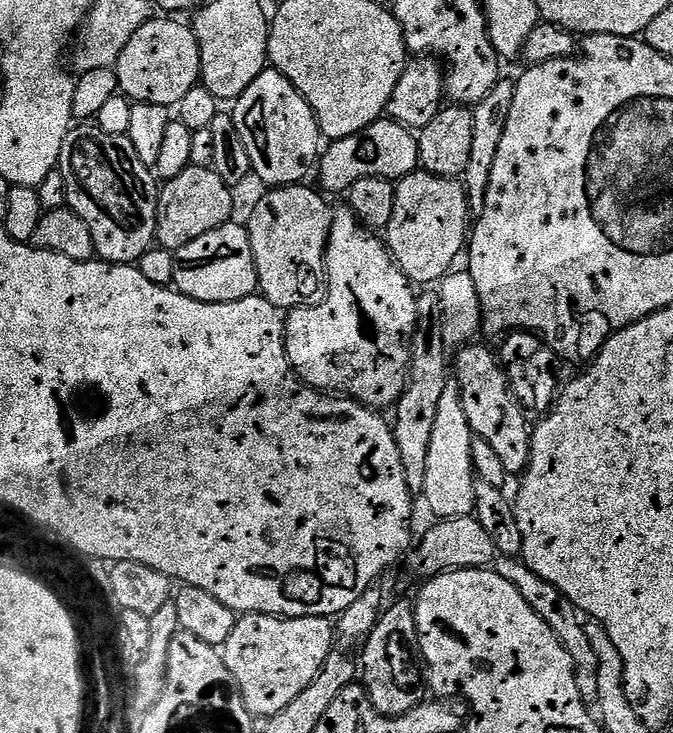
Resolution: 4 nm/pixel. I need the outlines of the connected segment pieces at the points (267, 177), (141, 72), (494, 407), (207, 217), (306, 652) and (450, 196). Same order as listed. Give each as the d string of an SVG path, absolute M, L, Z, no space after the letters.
M271 66L264 69L234 102L230 115L250 153L255 179L272 188L307 181L308 171L317 167L322 155L322 137L316 115L302 94Z
M151 18L133 34L126 48L122 50L114 71L120 83L120 92L129 100L141 104L142 102L154 102L154 106L166 106L172 108L179 106L182 98L192 88L201 83L200 79L200 47L196 41L196 33L191 27L179 24L176 18Z
M473 342L457 351L454 356L454 384L460 390L462 410L466 410L466 418L472 427L473 437L482 439L494 454L506 466L509 477L519 477L528 468L530 450L532 449L532 428L528 424L529 417L520 406L519 400L512 395L512 387L508 384L508 376L498 359L497 353L483 348L480 342Z
M189 166L178 174L178 178L167 181L160 188L158 198L158 214L156 215L156 244L161 248L167 248L169 252L175 254L179 248L194 242L194 238L202 238L202 234L210 234L210 230L218 230L218 226L229 223L232 216L232 192L233 189L213 168L194 168Z
M249 612L237 619L222 655L253 717L278 714L318 678L326 658L334 651L332 634L333 621L323 616L263 616L261 612Z
M417 170L396 184L394 218L390 218L386 229L386 243L397 266L413 285L432 286L443 280L453 271L452 263L459 256L461 259L469 236L470 201L459 179L447 180Z

